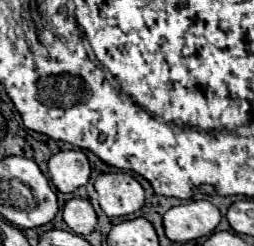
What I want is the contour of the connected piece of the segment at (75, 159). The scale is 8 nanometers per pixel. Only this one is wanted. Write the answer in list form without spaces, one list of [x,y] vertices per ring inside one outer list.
[[[59,151],[49,159],[49,177],[51,183],[61,193],[73,193],[77,187],[89,181],[91,167],[83,151]]]

